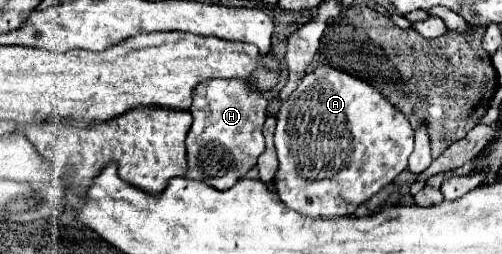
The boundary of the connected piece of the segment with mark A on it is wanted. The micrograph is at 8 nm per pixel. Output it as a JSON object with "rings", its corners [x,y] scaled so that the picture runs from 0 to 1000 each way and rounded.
{"rings":[[[653,256],[629,264],[598,319],[594,350],[558,421],[550,469],[554,492],[546,516],[546,571],[554,610],[554,673],[546,689],[546,736],[578,823],[610,854],[701,846],[713,807],[781,720],[813,657],[813,618],[825,579],[825,516],[789,421],[781,421],[733,327]]]}

